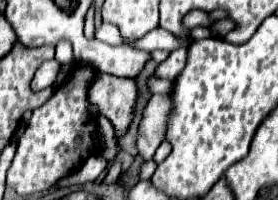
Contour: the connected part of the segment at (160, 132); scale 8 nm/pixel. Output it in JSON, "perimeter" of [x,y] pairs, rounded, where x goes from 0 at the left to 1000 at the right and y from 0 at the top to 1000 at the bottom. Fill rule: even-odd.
{"perimeter":[[[543,385],[532,435],[550,485],[522,545],[500,675],[493,675],[493,735],[500,775],[536,805],[550,795],[565,735],[586,715],[601,625],[608,625],[608,575],[615,575],[615,455],[622,455],[622,405]]]}

